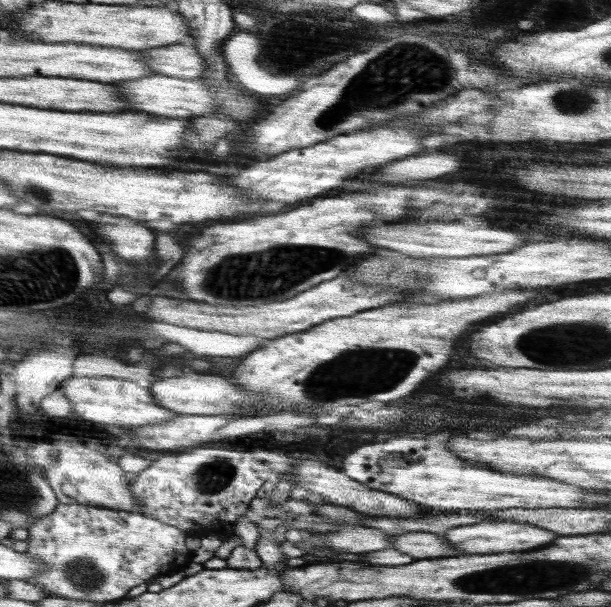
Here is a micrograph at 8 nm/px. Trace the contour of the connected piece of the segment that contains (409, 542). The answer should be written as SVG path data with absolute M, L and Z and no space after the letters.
M415 532L415 534L405 534L405 536L395 536L393 538L393 548L399 552L405 552L415 558L441 558L441 556L453 556L457 550L445 540L437 538L431 532Z

